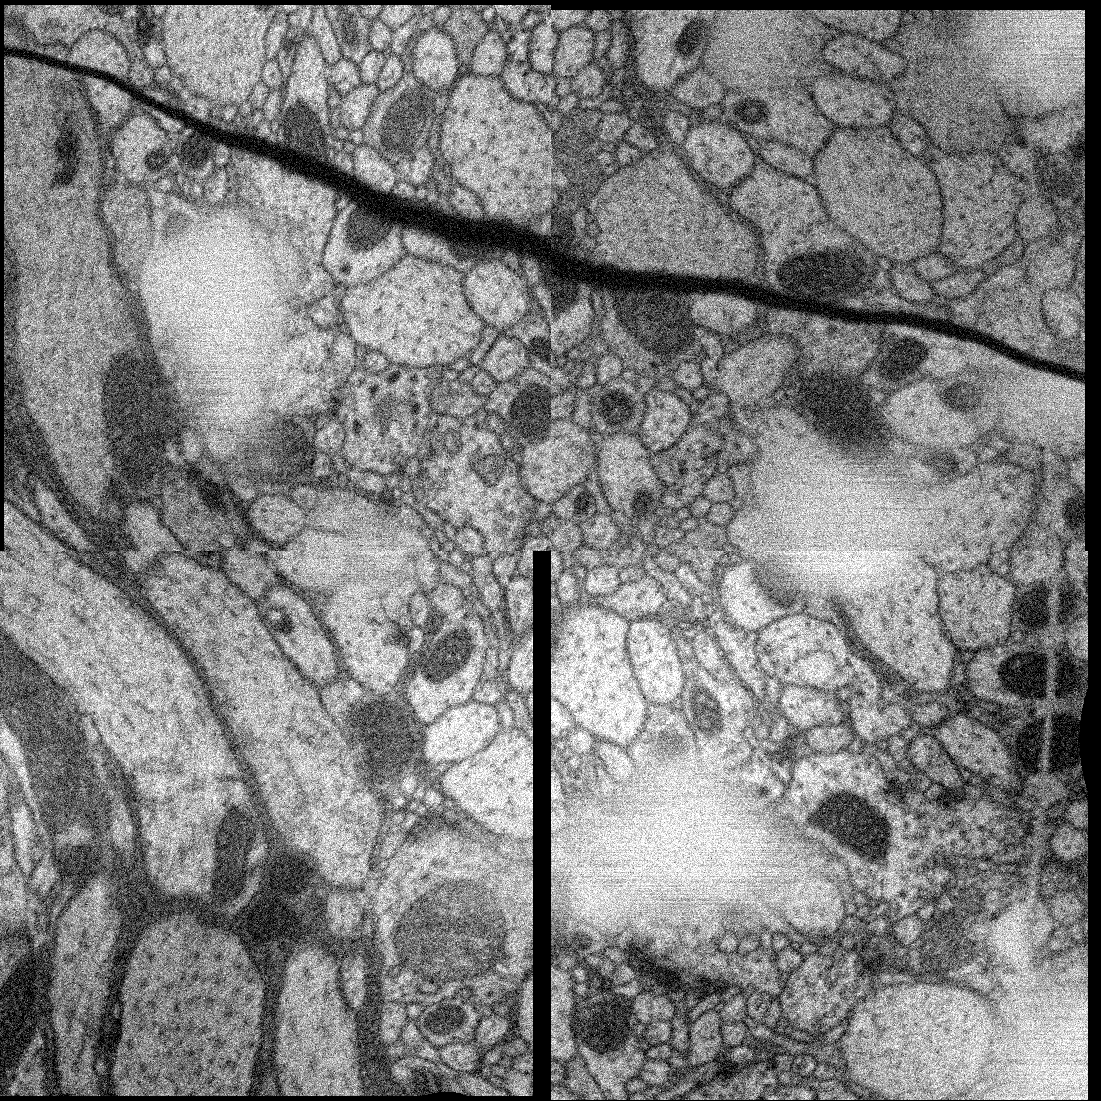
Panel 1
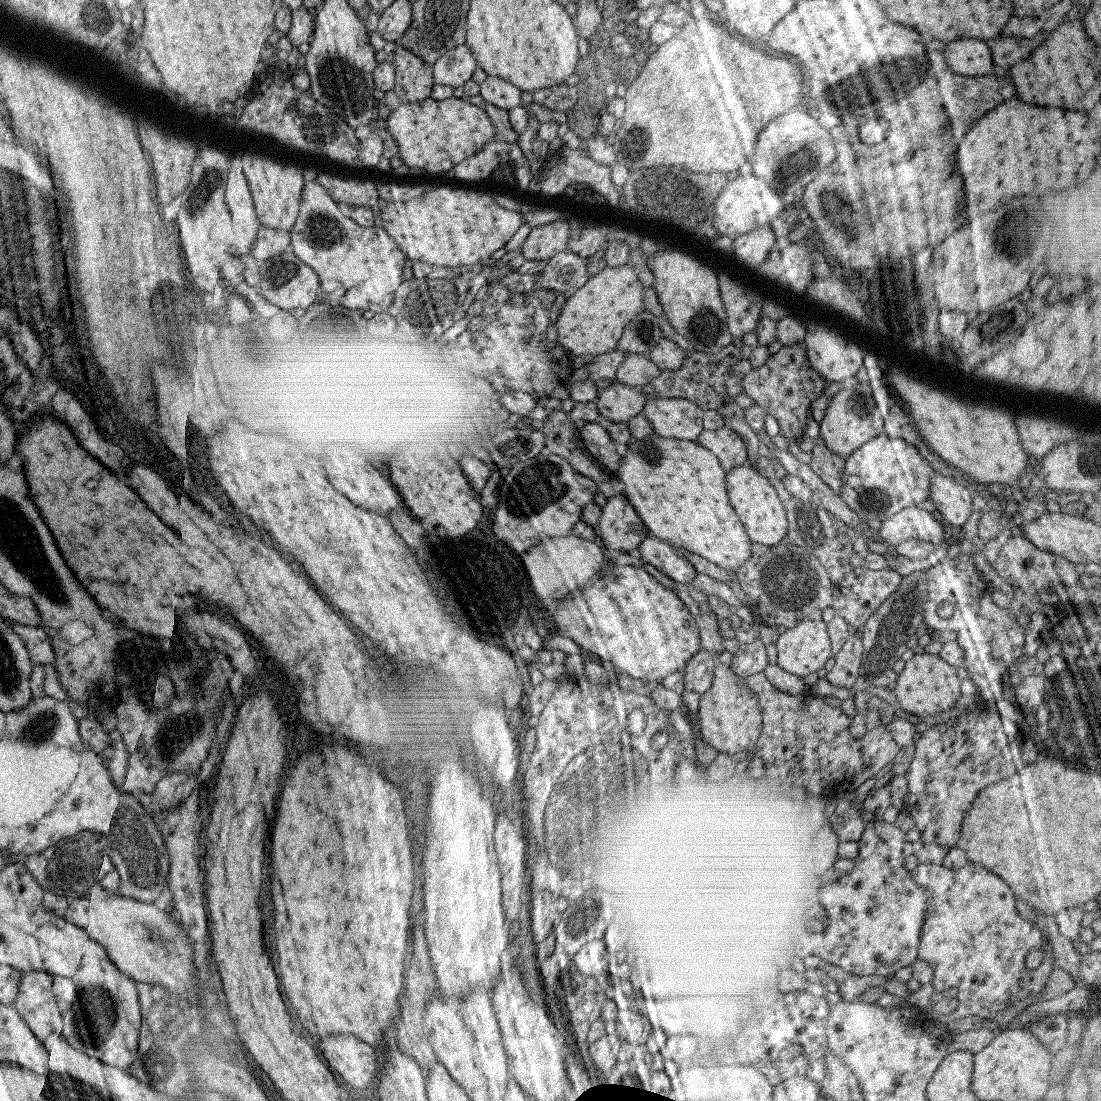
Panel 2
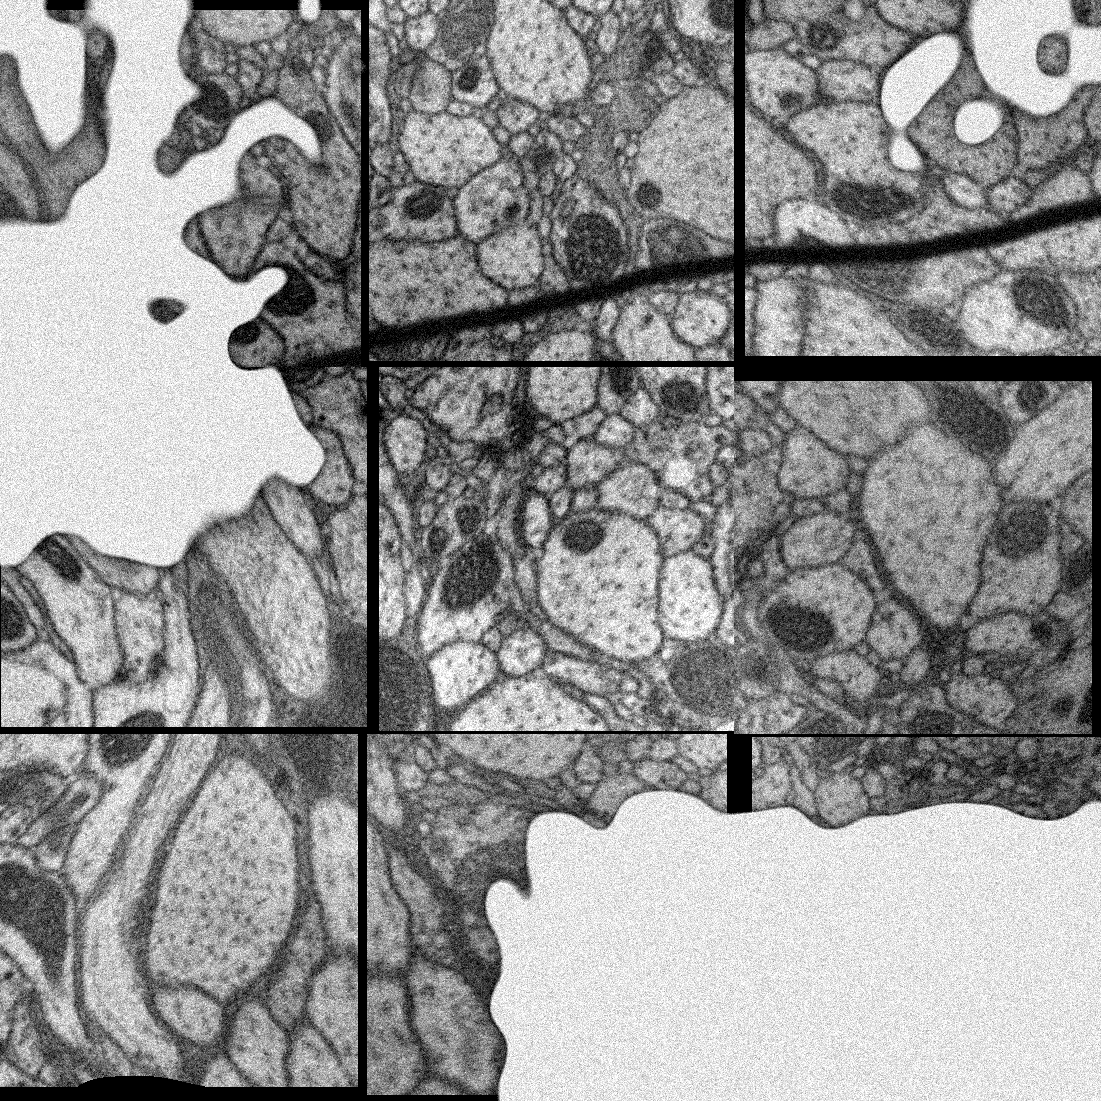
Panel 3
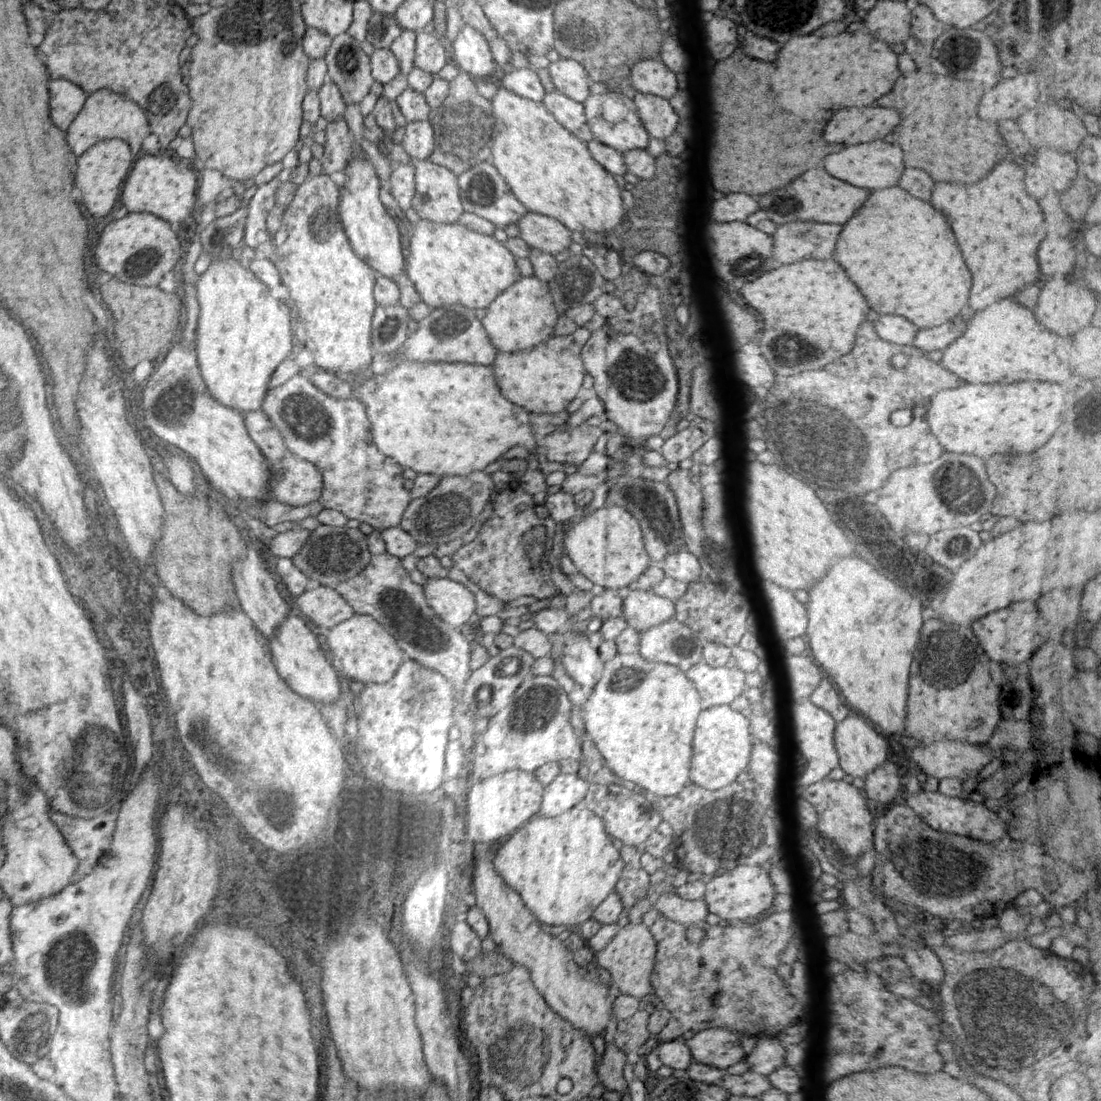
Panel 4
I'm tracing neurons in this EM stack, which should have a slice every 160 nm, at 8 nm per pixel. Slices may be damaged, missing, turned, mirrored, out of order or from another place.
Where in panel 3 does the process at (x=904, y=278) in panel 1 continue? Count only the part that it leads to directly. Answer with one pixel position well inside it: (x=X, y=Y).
(x=965, y=192)

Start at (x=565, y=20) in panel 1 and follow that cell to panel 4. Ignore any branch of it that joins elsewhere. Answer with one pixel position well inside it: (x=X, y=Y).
(x=655, y=78)

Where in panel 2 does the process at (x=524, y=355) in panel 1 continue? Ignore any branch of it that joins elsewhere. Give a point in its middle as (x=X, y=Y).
(x=547, y=241)

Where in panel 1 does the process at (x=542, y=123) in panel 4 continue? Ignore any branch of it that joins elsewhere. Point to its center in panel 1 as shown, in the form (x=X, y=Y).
(x=501, y=148)

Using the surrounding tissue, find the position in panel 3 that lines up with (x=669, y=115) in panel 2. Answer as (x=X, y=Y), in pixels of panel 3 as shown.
(x=682, y=172)

